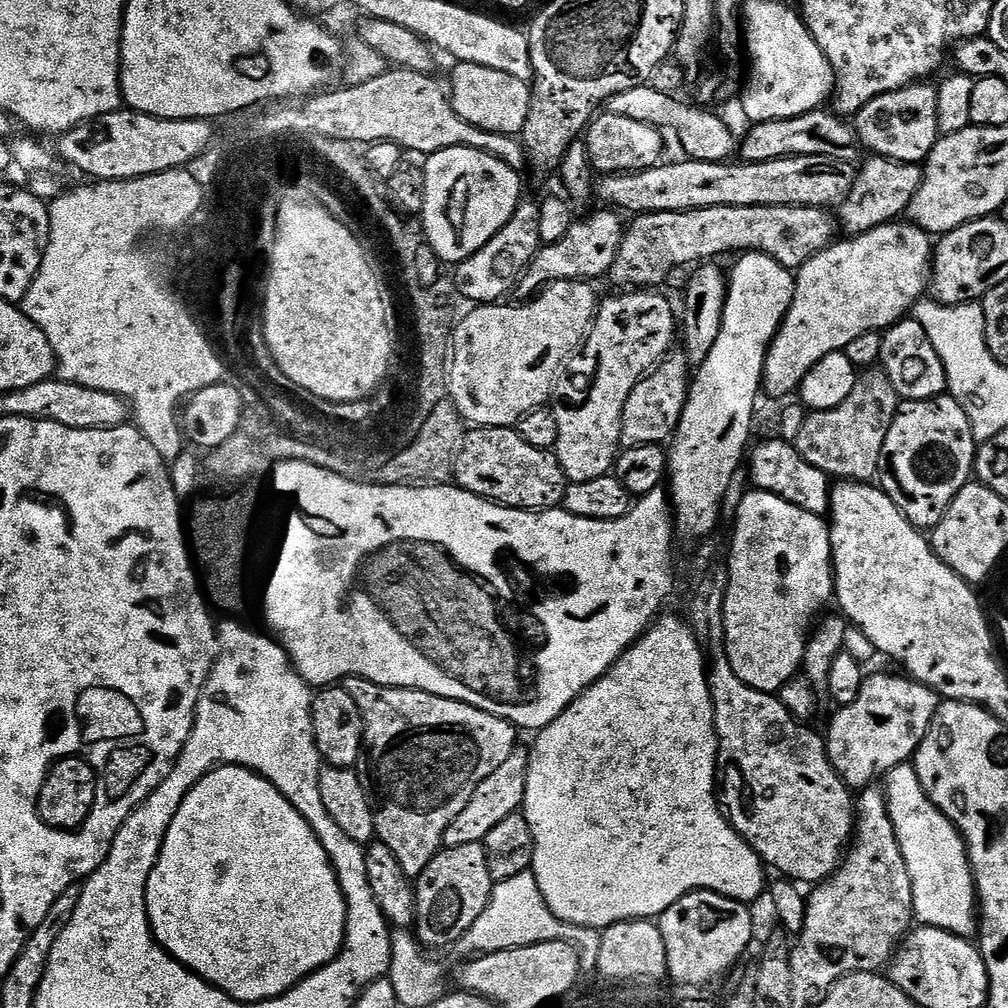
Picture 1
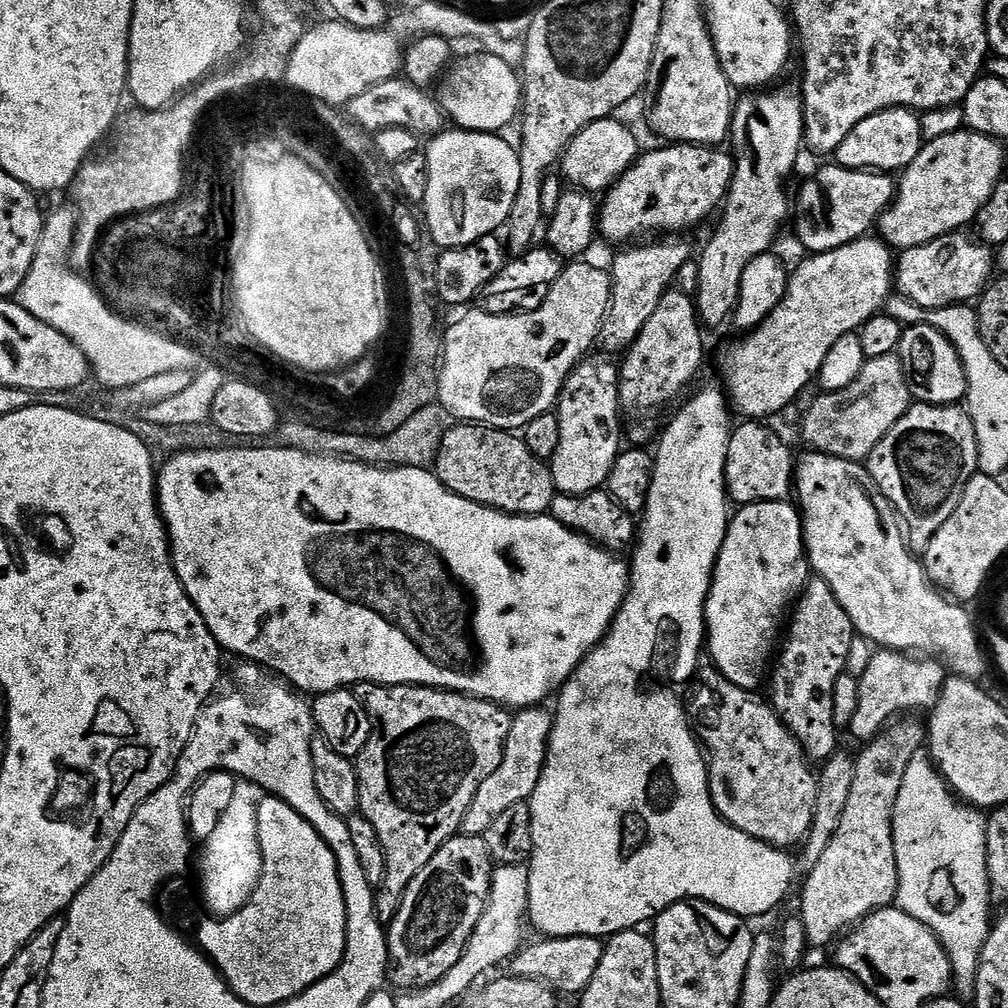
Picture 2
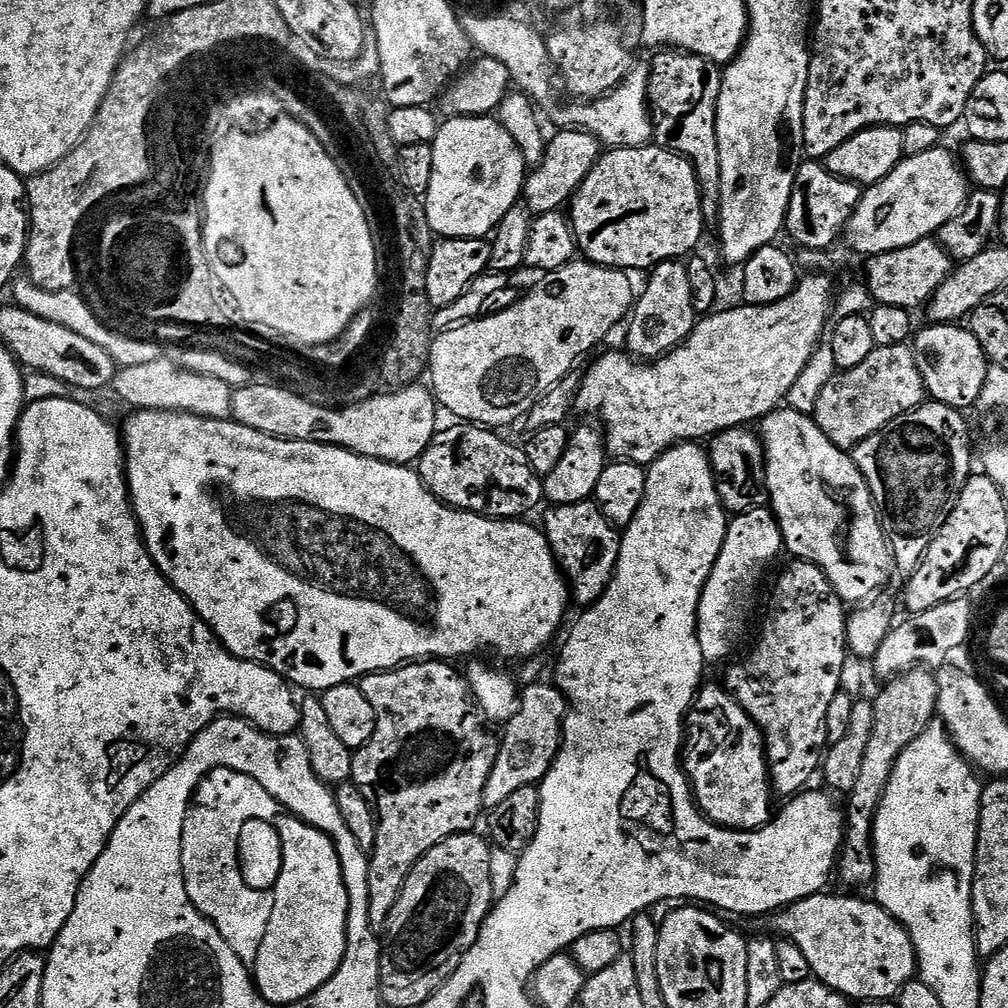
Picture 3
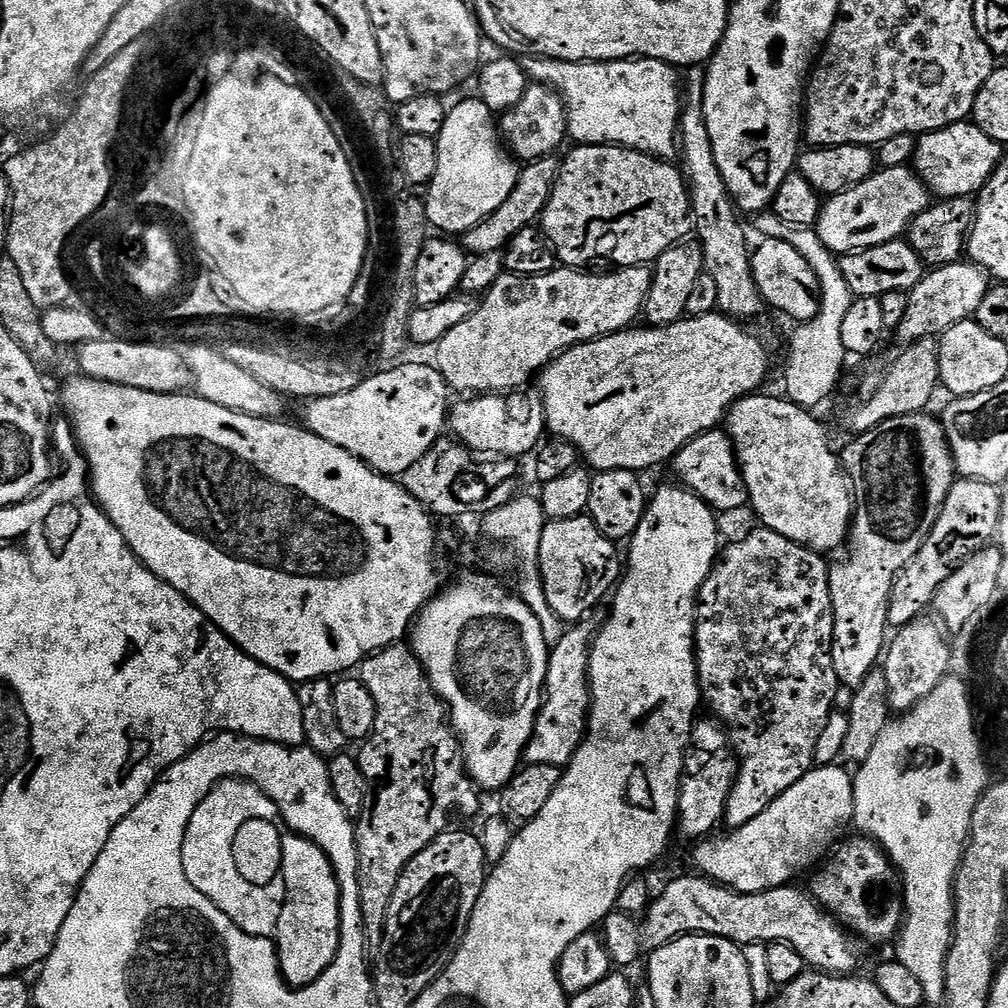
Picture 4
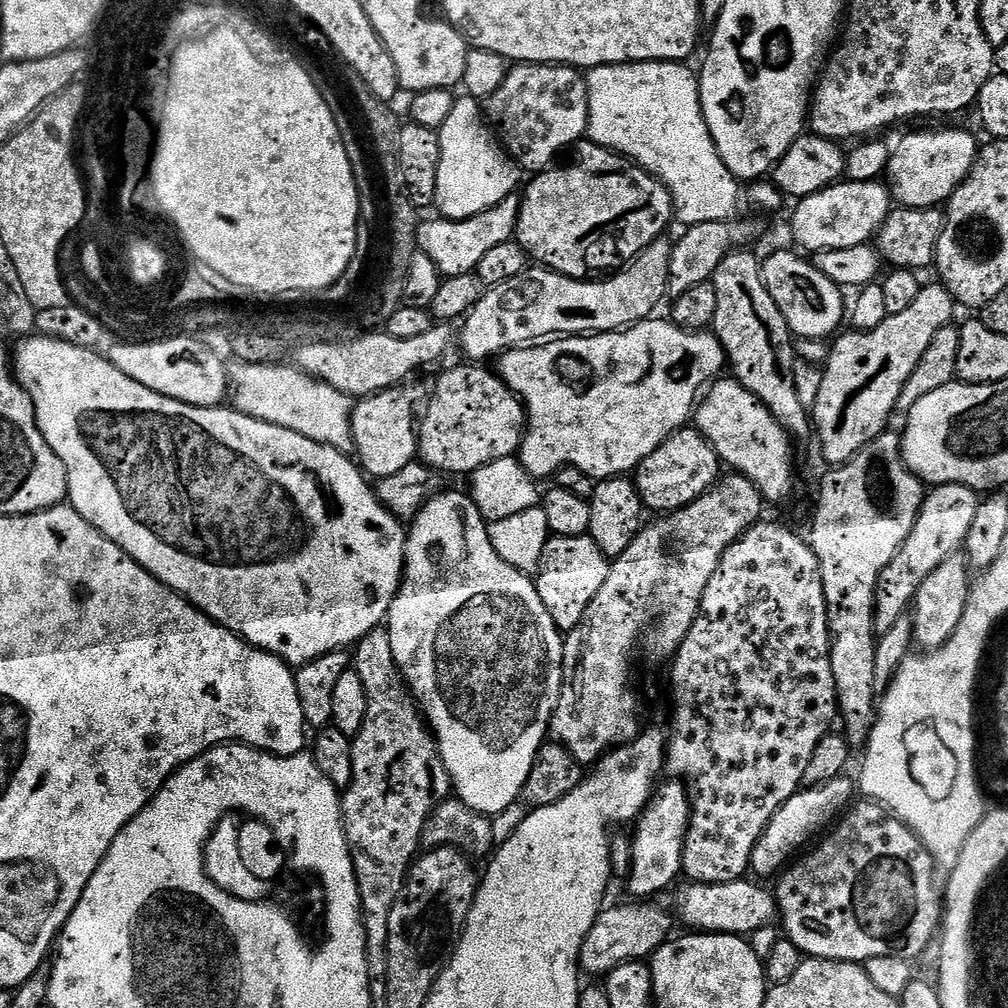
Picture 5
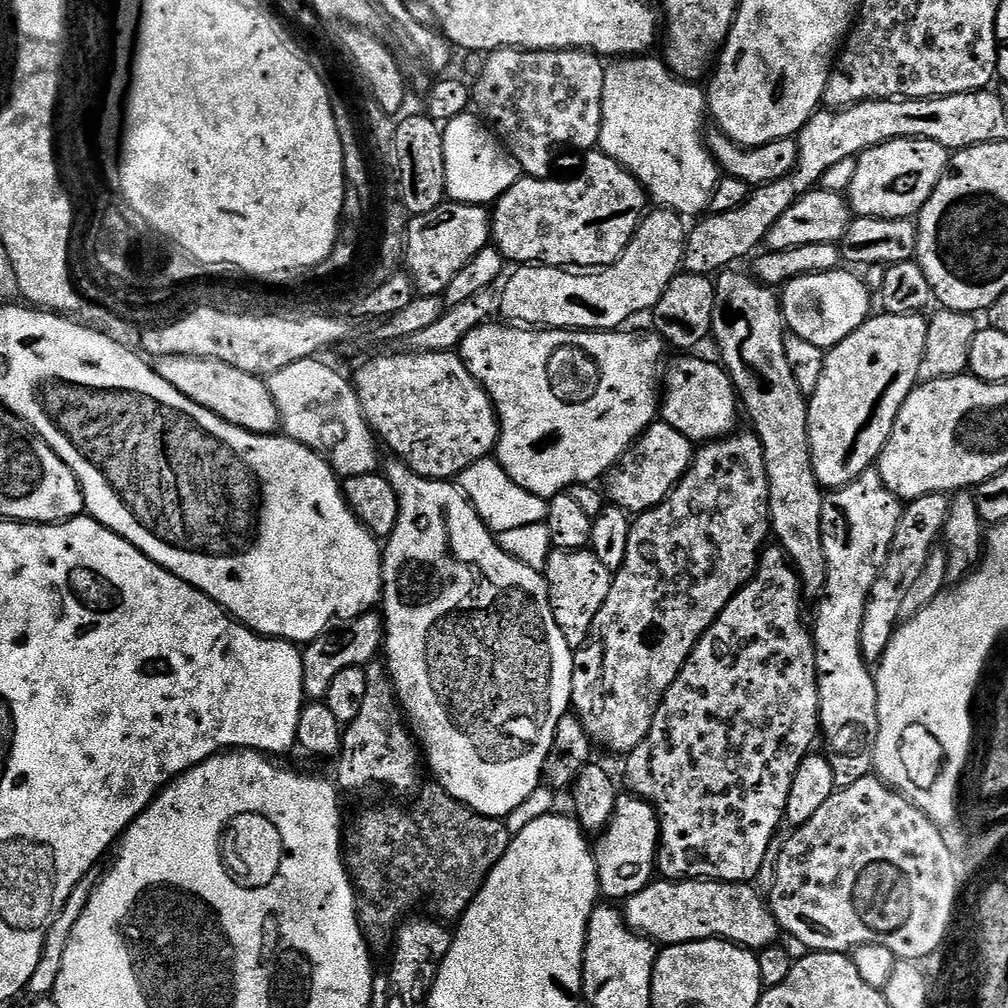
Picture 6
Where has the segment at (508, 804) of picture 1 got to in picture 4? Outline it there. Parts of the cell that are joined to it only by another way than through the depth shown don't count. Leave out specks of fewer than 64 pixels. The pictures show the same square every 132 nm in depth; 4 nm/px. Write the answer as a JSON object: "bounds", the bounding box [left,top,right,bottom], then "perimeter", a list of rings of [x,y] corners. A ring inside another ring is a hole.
{"bounds":[524,618,597,769],"perimeter":[[[585,618],[565,631],[562,642],[551,645],[544,683],[545,702],[540,708],[530,742],[524,748],[524,764],[545,764],[563,769],[584,741],[588,730],[588,709],[592,707],[592,694],[588,686],[588,653],[597,631],[597,621]]]}

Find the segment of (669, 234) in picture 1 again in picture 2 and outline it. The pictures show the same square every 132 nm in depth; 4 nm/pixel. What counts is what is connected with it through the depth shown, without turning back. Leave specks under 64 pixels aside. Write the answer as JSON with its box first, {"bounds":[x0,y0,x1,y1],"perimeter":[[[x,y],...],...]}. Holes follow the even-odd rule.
{"bounds":[598,238,694,354],"perimeter":[[[660,238],[657,240],[660,240],[657,244],[640,242],[635,246],[625,247],[623,250],[617,251],[620,253],[612,260],[612,268],[610,267],[612,293],[608,303],[608,313],[604,316],[598,337],[598,348],[604,351],[601,353],[612,354],[608,352],[617,352],[617,354],[623,354],[628,351],[628,348],[638,338],[642,326],[646,326],[646,321],[654,314],[654,309],[658,306],[658,302],[662,302],[665,294],[675,285],[676,275],[680,273],[684,263],[693,259],[694,252],[692,253],[691,246],[684,241],[684,238]]]}

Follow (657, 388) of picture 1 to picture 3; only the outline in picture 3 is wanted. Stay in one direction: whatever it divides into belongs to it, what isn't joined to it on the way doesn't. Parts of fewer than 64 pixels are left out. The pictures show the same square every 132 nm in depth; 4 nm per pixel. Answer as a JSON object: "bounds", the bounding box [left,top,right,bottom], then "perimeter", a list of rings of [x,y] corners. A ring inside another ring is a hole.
{"bounds":[627,260,698,362],"perimeter":[[[667,260],[647,273],[644,293],[637,295],[630,313],[627,351],[644,362],[660,359],[679,348],[692,333],[698,313],[694,310],[694,298],[690,298],[690,274],[687,263]]]}

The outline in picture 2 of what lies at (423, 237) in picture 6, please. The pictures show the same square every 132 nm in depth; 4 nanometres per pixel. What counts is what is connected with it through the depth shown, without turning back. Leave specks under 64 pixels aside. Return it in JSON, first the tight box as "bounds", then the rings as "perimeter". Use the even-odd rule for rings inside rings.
{"bounds":[558,118,638,194],"perimeter":[[[616,118],[599,120],[590,126],[586,126],[578,133],[570,142],[570,146],[564,150],[564,155],[560,158],[558,165],[559,171],[562,173],[563,179],[568,180],[573,189],[589,194],[607,193],[608,189],[615,184],[616,179],[625,172],[625,170],[633,164],[637,158],[638,149],[636,149],[636,136],[624,124],[619,124]]]}

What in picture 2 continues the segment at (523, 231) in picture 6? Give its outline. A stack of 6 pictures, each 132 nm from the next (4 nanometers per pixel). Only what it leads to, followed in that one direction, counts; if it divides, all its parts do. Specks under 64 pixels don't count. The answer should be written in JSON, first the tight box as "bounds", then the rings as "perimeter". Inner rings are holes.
{"bounds":[598,143,734,246],"perimeter":[[[669,143],[668,148],[656,148],[653,152],[637,155],[633,164],[628,167],[615,184],[608,189],[598,208],[598,232],[616,246],[624,246],[629,242],[639,241],[647,232],[656,234],[684,234],[687,228],[700,224],[712,211],[723,205],[728,188],[732,184],[734,160],[727,151],[716,146],[702,144]]]}

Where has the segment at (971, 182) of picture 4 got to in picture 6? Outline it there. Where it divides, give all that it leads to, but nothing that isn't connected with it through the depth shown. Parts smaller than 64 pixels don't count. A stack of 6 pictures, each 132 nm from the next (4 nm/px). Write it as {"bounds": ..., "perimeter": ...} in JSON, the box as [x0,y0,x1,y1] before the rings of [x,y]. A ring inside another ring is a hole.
{"bounds":[846,140,950,218],"perimeter":[[[891,140],[882,146],[866,150],[857,159],[854,182],[850,182],[846,199],[856,216],[874,218],[912,218],[924,207],[940,179],[950,167],[949,149],[929,140]]]}

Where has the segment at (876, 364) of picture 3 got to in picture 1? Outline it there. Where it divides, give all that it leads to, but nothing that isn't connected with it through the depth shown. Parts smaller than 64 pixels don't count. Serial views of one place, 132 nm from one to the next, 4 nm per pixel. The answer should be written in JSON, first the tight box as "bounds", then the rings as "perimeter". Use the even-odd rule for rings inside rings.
{"bounds":[795,370,902,482],"perimeter":[[[864,370],[857,375],[854,382],[854,390],[850,390],[849,396],[834,410],[818,410],[808,412],[805,422],[802,423],[802,430],[795,440],[798,454],[810,462],[810,466],[818,466],[830,478],[841,480],[858,480],[868,482],[880,471],[880,455],[882,446],[886,442],[886,434],[890,434],[890,426],[896,417],[896,410],[902,401],[896,395],[894,386],[890,386],[890,378],[882,370]]]}

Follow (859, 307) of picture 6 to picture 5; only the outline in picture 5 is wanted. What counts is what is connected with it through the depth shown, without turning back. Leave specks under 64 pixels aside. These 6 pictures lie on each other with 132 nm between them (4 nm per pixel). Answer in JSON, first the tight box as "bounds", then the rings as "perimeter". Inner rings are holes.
{"bounds":[762,252,846,341],"perimeter":[[[776,252],[769,260],[763,261],[762,275],[764,284],[770,290],[774,302],[778,302],[778,310],[782,310],[782,318],[786,318],[793,337],[827,341],[837,331],[835,328],[846,320],[845,293],[834,282],[830,282],[826,274],[819,272],[811,259],[804,257],[803,260],[792,252]]]}

